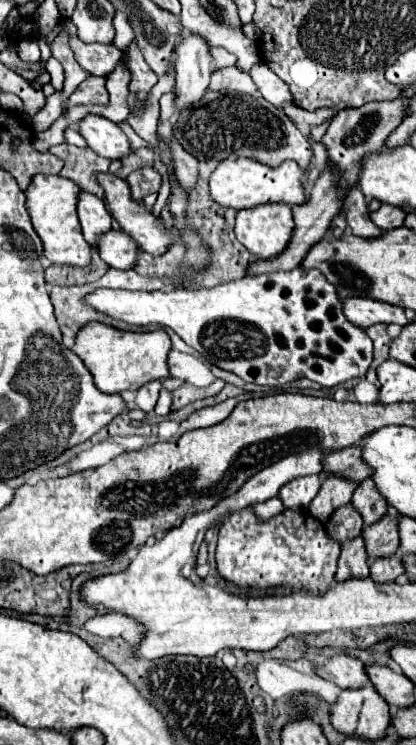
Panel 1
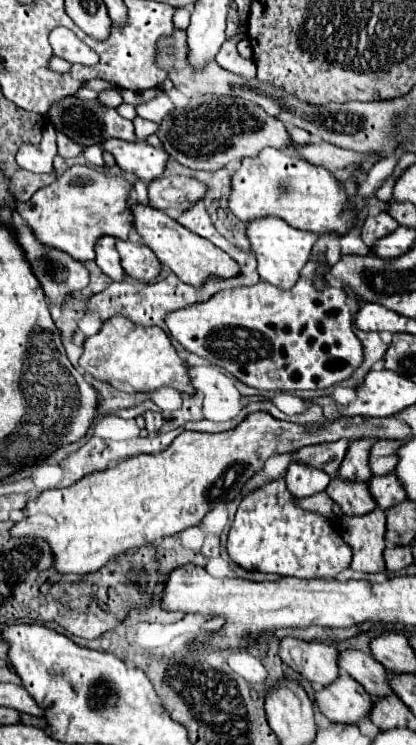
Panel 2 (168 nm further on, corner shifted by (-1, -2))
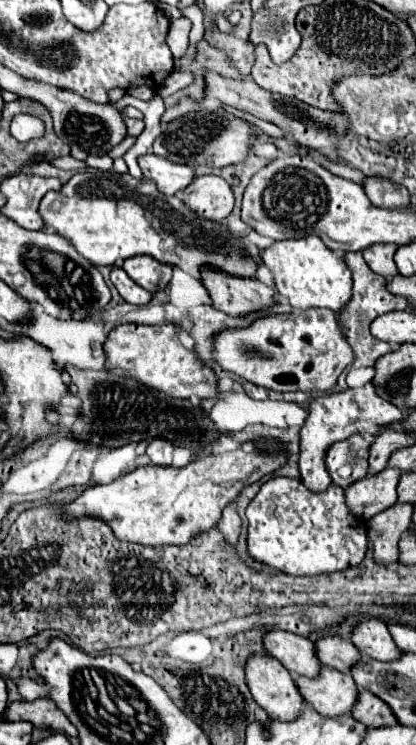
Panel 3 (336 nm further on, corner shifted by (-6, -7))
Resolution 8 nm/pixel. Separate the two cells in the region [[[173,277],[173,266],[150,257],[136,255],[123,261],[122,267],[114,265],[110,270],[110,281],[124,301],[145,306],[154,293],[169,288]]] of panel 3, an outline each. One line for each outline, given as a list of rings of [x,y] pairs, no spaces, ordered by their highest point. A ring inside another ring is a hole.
[[[136,255],[123,261],[122,268],[127,275],[146,291],[158,293],[169,288],[173,277],[173,266],[150,257],[150,255]]]
[[[114,265],[110,270],[110,281],[116,287],[118,293],[124,301],[129,304],[145,306],[149,304],[153,297],[152,292],[146,291],[143,287],[139,287],[126,271],[118,265]]]

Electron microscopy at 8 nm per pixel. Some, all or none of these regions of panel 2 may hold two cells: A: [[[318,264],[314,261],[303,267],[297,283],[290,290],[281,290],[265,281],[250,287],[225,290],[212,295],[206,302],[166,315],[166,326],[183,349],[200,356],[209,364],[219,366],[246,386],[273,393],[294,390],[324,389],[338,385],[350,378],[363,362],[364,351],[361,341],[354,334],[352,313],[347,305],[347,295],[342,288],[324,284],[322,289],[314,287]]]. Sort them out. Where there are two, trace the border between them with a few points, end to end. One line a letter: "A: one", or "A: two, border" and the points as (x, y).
A: one

